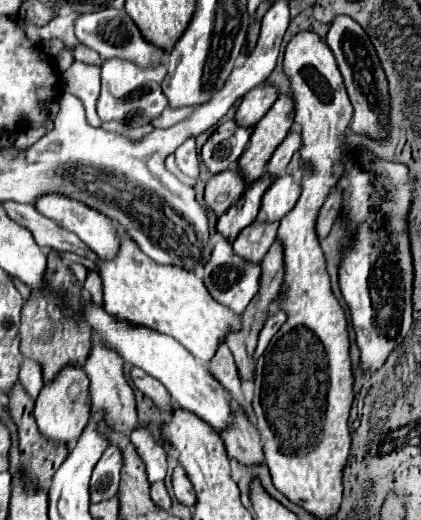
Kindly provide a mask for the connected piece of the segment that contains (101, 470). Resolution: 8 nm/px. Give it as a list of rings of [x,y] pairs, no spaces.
[[[110,445],[94,467],[90,481],[92,503],[110,499],[118,493],[120,487],[120,471],[122,471],[122,451],[118,445]]]

